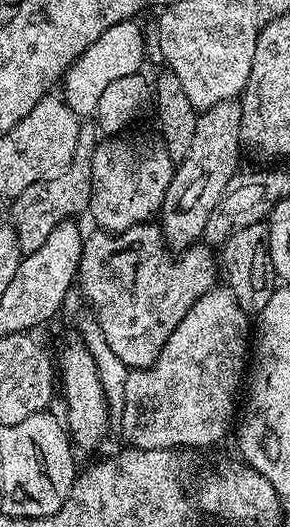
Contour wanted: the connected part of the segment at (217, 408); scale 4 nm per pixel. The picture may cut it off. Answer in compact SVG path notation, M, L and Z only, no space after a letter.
M223 287L201 295L201 299L189 307L185 319L177 323L155 362L144 369L130 370L127 374L123 411L118 414L117 421L123 428L123 437L127 440L124 442L128 446L137 449L203 449L206 445L217 444L230 429L232 432L237 417L235 396L238 393L240 396L249 365L247 336L253 333L253 325L247 321L250 321L248 313Z

